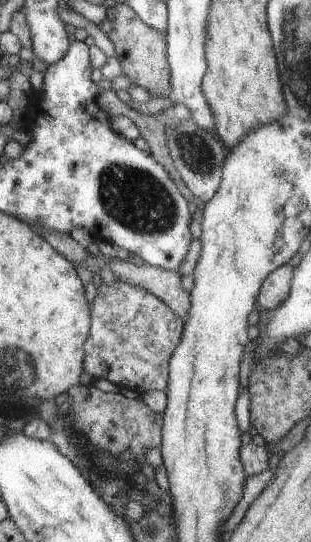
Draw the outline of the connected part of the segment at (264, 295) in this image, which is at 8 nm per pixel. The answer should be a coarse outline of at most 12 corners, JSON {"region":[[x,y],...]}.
{"region":[[293,266],[276,268],[261,285],[258,310],[279,308],[291,292]]}

